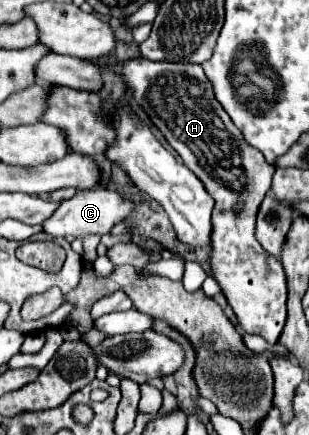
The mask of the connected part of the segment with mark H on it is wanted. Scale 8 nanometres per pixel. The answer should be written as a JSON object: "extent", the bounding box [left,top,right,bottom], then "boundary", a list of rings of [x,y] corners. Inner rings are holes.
{"extent":[37,53,287,339],"boundary":[[[49,53],[49,57],[41,61],[37,77],[43,83],[101,91],[103,71],[111,71],[123,79],[133,101],[149,115],[167,143],[181,155],[183,163],[203,181],[205,189],[215,199],[211,267],[241,327],[263,339],[279,339],[287,319],[285,271],[279,259],[273,259],[267,251],[263,253],[263,247],[253,235],[255,215],[265,193],[271,191],[275,167],[269,167],[265,157],[243,139],[241,131],[215,99],[211,81],[197,63],[147,61],[141,57],[115,63],[89,63],[77,57]]]}

